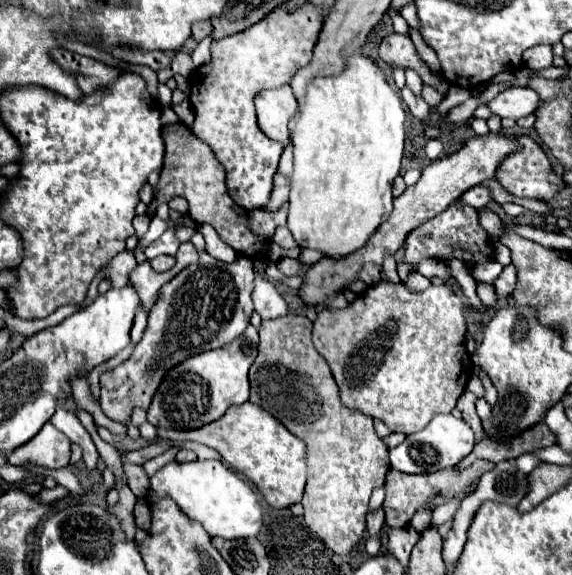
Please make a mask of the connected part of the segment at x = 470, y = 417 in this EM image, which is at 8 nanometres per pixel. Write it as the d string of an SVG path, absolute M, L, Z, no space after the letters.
M465 390L457 401L456 408L461 411L463 419L470 425L475 435L475 441L480 442L486 433L481 424L480 418L477 416L475 402L477 397L470 391Z

